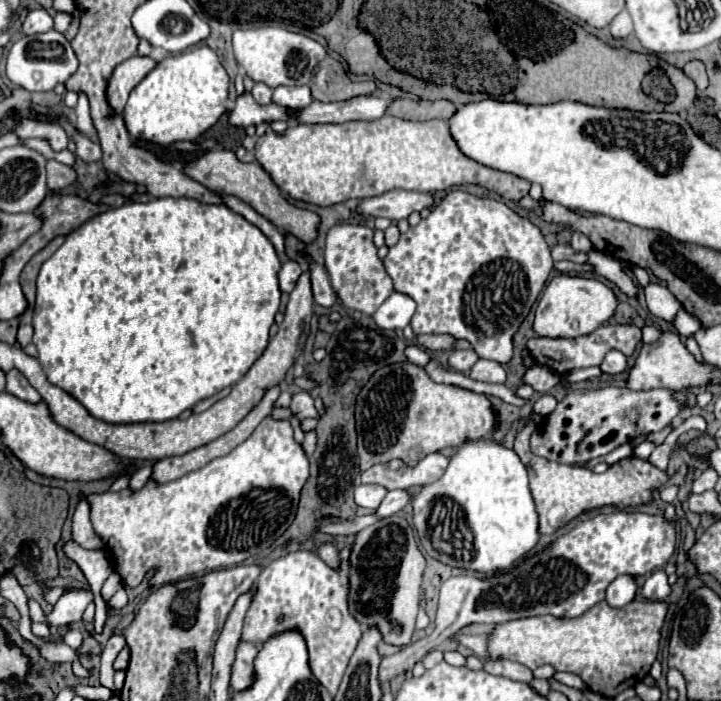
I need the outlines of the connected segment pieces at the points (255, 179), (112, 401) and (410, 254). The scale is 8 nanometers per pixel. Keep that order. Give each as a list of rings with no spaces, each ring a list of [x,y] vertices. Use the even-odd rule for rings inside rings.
[[[211,150],[207,154],[203,154],[201,158],[185,164],[181,168],[187,176],[191,176],[193,180],[197,180],[199,184],[207,186],[213,192],[219,194],[229,194],[229,196],[237,196],[239,200],[243,200],[245,204],[249,204],[255,212],[259,212],[261,216],[265,216],[271,224],[275,224],[281,232],[289,232],[295,238],[303,240],[303,242],[313,242],[317,238],[317,226],[319,226],[319,216],[311,210],[303,210],[297,206],[291,206],[279,192],[279,188],[271,182],[269,174],[255,162],[251,164],[243,164],[237,160],[235,152],[231,150]]]
[[[157,198],[157,200],[151,200],[151,202],[129,202],[129,204],[123,204],[119,208],[109,208],[101,214],[97,214],[95,218],[87,220],[83,226],[79,226],[77,230],[73,230],[67,240],[63,242],[63,246],[49,258],[43,262],[41,270],[39,270],[39,276],[37,276],[37,300],[35,300],[35,312],[33,312],[33,320],[31,320],[31,326],[33,326],[33,344],[37,346],[37,358],[39,358],[39,364],[43,366],[43,372],[47,376],[47,380],[53,384],[53,386],[59,386],[61,390],[65,390],[67,394],[71,394],[77,402],[81,402],[87,412],[91,416],[95,416],[97,420],[103,420],[103,422],[109,422],[109,424],[131,424],[131,422],[165,422],[165,420],[173,420],[177,418],[183,410],[189,410],[193,408],[199,400],[203,398],[209,398],[217,392],[221,392],[225,386],[233,386],[235,382],[239,382],[245,372],[253,366],[253,362],[263,354],[263,350],[267,348],[267,342],[269,342],[269,328],[273,324],[273,318],[279,310],[279,298],[281,298],[281,290],[279,290],[279,280],[277,280],[277,272],[281,270],[281,262],[275,254],[275,248],[273,244],[267,240],[267,236],[257,228],[253,226],[251,222],[247,222],[241,214],[229,210],[225,204],[217,204],[217,206],[209,206],[209,204],[201,204],[201,202],[195,202],[195,200],[189,200],[189,198]]]
[[[461,190],[449,192],[427,218],[421,218],[417,226],[409,226],[399,242],[389,248],[383,264],[393,278],[395,290],[417,302],[417,312],[411,320],[411,328],[417,336],[451,334],[455,338],[465,338],[479,358],[495,360],[499,364],[511,360],[513,334],[529,314],[553,268],[551,250],[535,224],[507,208],[503,202],[477,198]]]

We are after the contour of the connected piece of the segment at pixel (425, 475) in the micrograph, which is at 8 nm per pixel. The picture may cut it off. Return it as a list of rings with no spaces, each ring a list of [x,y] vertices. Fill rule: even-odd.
[[[435,452],[425,456],[417,466],[407,466],[403,460],[391,460],[385,464],[375,464],[361,472],[363,484],[379,484],[387,490],[413,490],[417,486],[431,484],[439,480],[449,464],[449,458]]]

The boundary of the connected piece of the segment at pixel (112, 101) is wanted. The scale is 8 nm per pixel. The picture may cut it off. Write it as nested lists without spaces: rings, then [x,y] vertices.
[[[133,56],[125,62],[121,62],[109,82],[107,82],[107,104],[113,110],[113,114],[123,114],[123,108],[127,104],[127,98],[131,94],[131,90],[155,68],[155,60],[151,58],[141,58],[141,56]]]

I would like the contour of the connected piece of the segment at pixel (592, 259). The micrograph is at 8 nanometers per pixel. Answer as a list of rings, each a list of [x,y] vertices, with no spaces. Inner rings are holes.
[[[593,250],[593,252],[587,254],[587,264],[593,268],[593,274],[599,274],[599,276],[611,280],[611,282],[617,284],[627,296],[635,298],[637,286],[635,286],[633,280],[623,272],[621,264],[619,264],[615,258],[609,258],[609,256],[605,256],[605,254]]]

